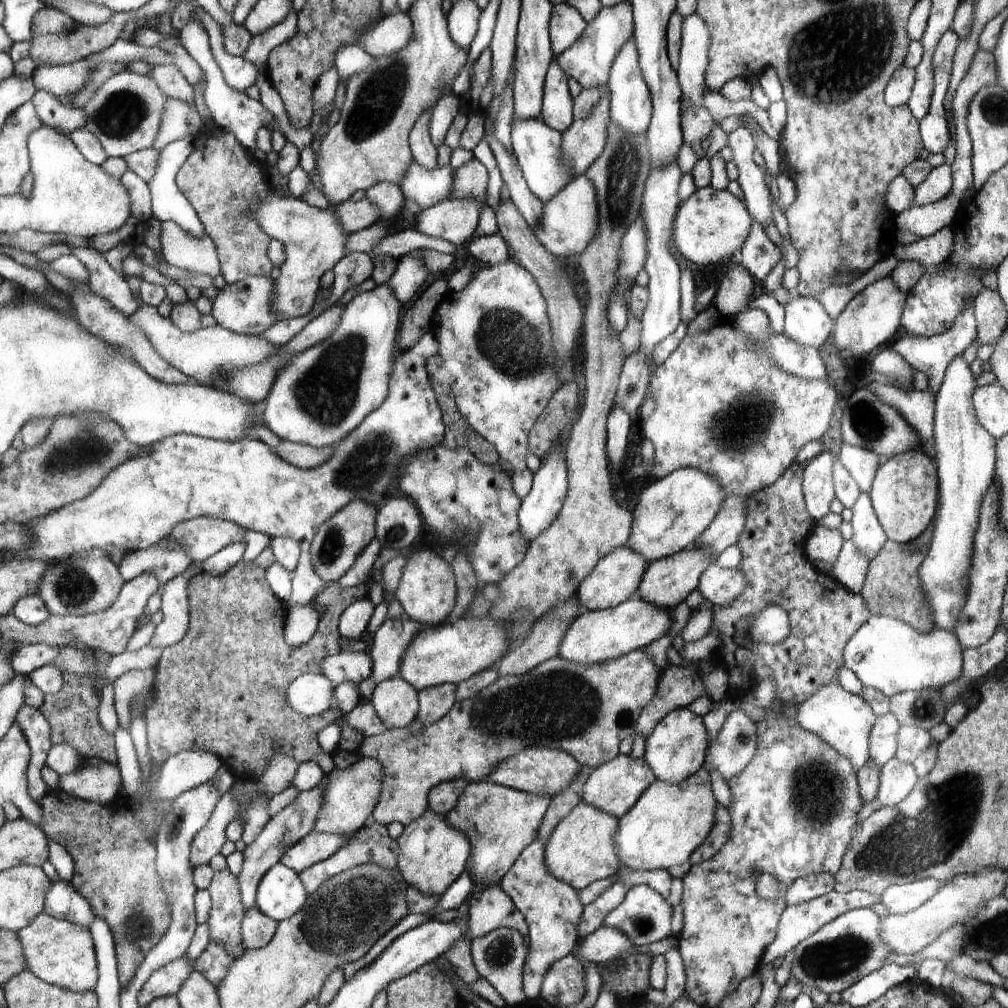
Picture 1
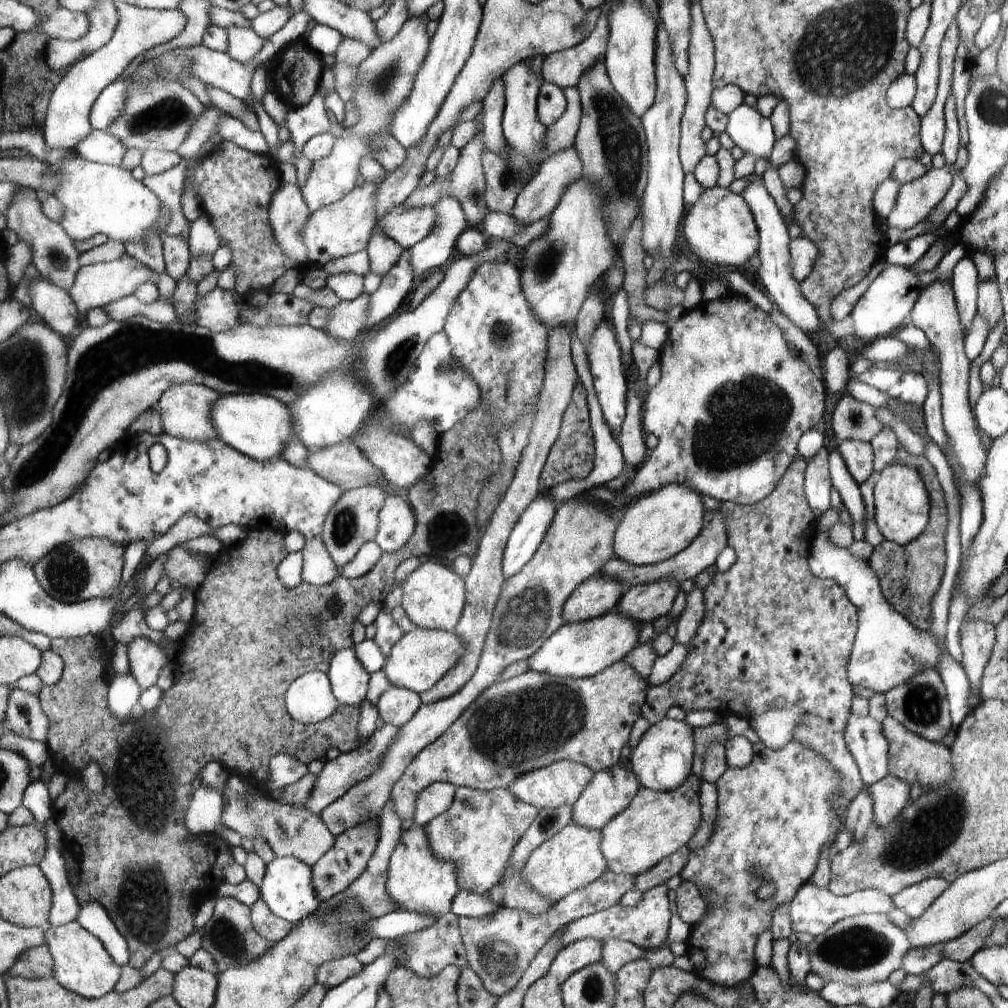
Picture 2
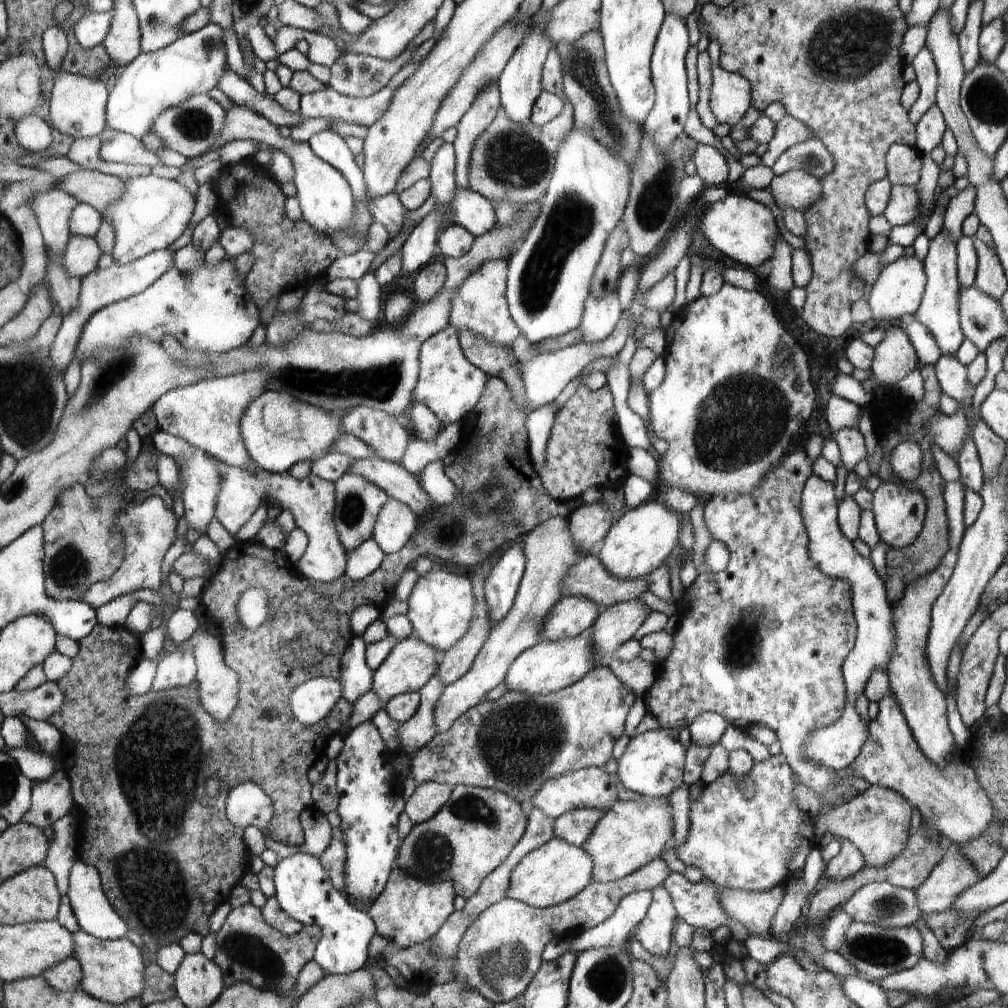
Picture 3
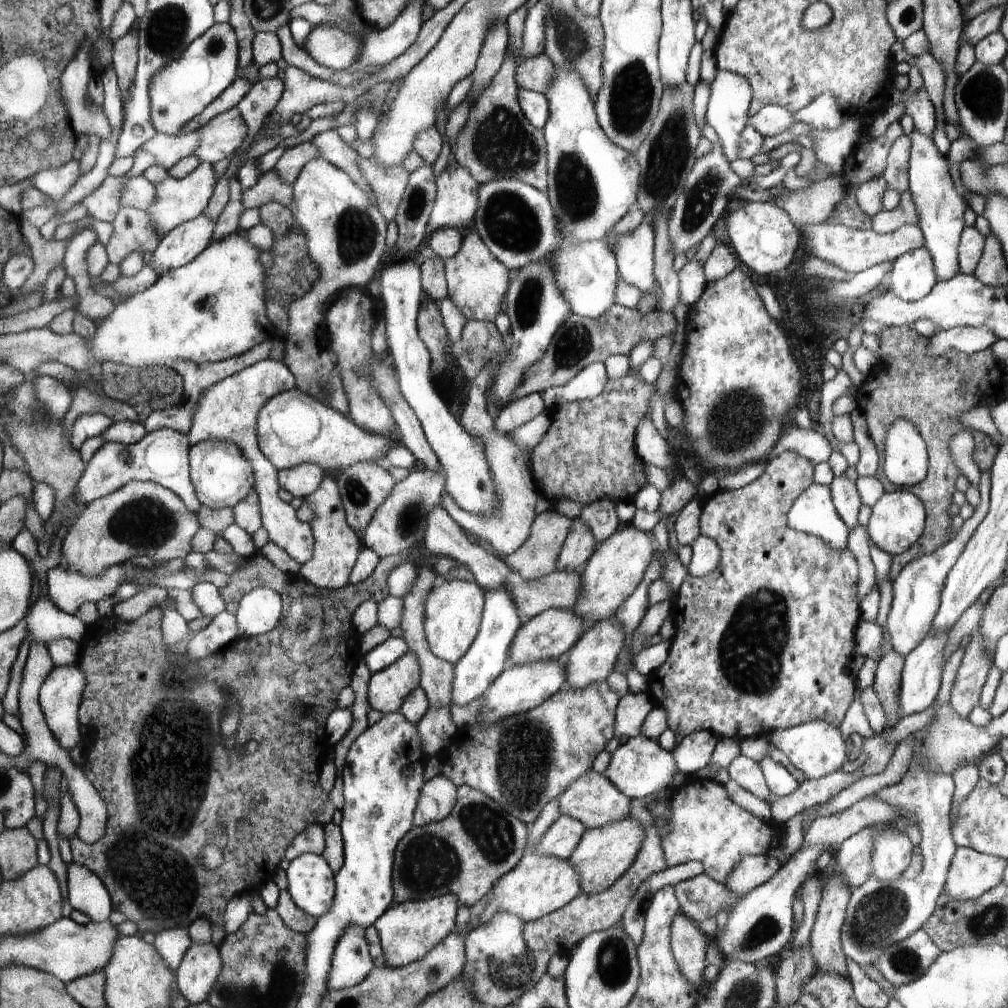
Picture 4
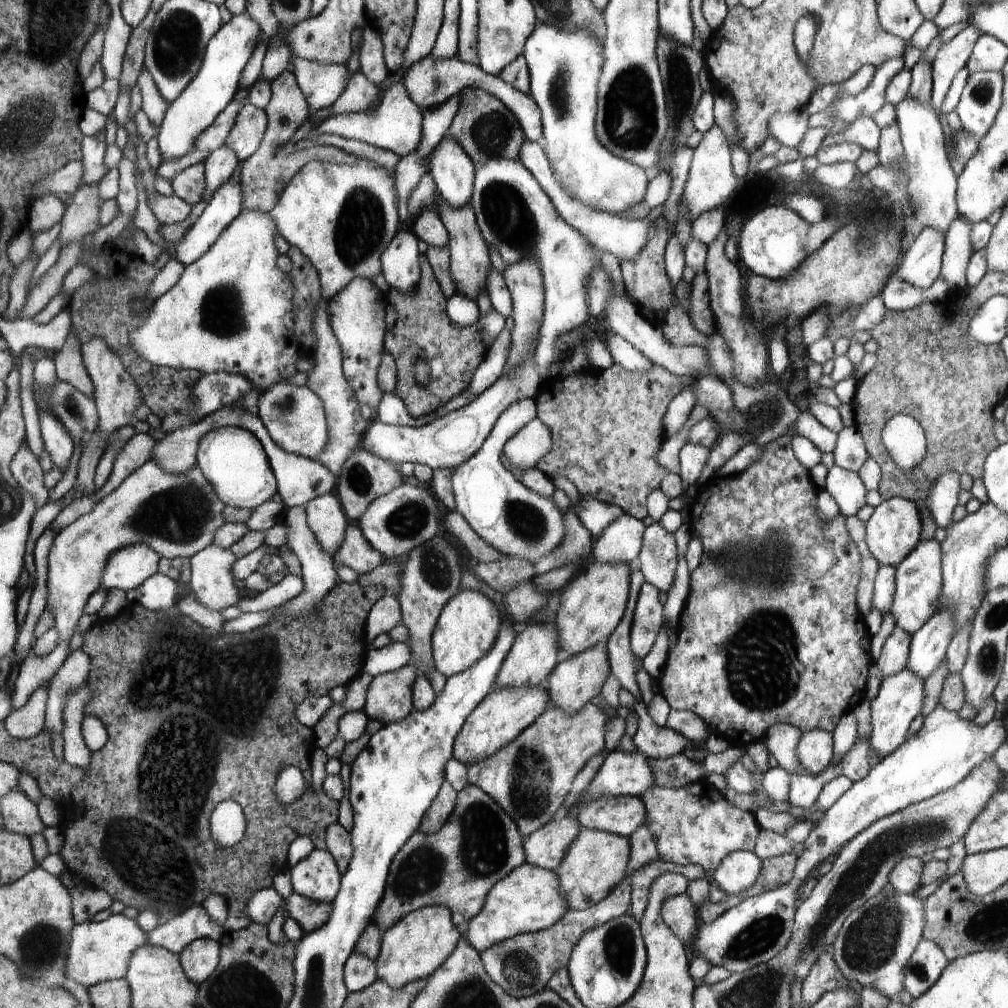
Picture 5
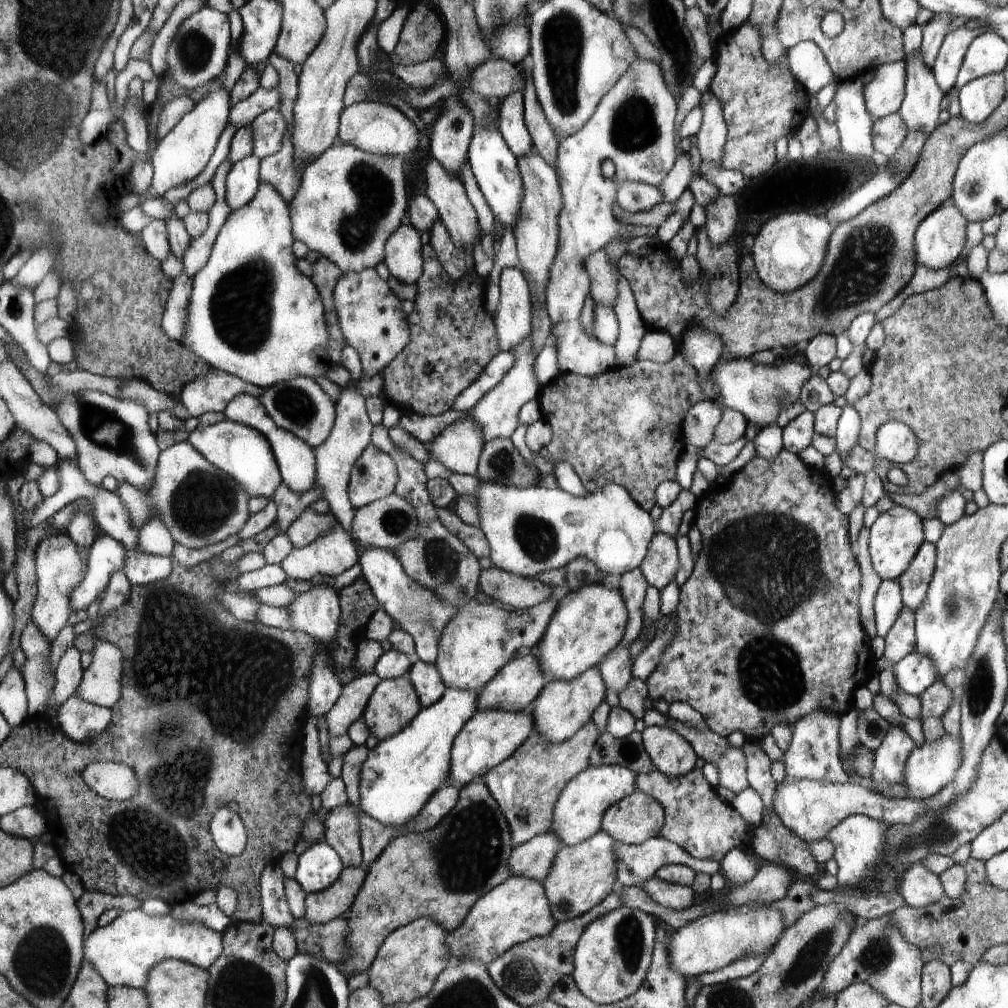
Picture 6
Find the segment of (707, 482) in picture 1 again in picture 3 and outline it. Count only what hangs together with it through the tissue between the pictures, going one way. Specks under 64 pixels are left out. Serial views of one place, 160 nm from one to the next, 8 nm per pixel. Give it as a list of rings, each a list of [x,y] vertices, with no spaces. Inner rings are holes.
[[[656,498],[636,508],[626,508],[622,516],[613,523],[609,536],[605,538],[602,549],[598,552],[602,566],[612,576],[624,580],[649,576],[667,562],[673,548],[680,544],[680,518],[682,514],[670,512]]]

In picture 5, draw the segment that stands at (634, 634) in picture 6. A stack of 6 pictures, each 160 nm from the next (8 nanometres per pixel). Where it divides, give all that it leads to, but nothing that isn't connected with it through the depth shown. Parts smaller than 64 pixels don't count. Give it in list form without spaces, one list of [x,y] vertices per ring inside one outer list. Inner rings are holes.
[[[632,568],[630,575],[630,592],[624,616],[620,620],[620,624],[616,626],[614,632],[608,638],[605,645],[608,648],[608,662],[613,675],[618,678],[622,687],[631,692],[636,699],[641,694],[635,679],[636,673],[640,672],[639,666],[642,665],[636,656],[633,655],[631,649],[631,624],[635,613],[637,598],[644,584],[644,575],[635,568]]]

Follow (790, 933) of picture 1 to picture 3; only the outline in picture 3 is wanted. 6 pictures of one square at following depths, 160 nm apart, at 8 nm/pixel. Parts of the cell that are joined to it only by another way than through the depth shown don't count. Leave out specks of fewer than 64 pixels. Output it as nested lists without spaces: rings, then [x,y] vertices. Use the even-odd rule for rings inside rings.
[[[878,881],[862,886],[836,912],[838,911],[847,913],[852,917],[852,920],[857,922],[870,922],[870,924],[878,924],[878,926],[884,926],[884,928],[913,926],[912,924],[922,915],[920,908],[918,908],[916,889],[906,890],[906,888],[896,887],[888,882]]]

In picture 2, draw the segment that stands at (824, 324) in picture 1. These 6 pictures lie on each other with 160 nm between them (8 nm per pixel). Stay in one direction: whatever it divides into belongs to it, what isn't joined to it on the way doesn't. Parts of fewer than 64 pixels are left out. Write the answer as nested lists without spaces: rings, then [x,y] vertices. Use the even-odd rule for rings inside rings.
[[[750,176],[751,182],[741,194],[750,210],[753,211],[758,230],[760,231],[760,248],[757,250],[757,274],[768,290],[770,298],[774,300],[774,307],[786,315],[792,324],[800,327],[802,331],[818,331],[823,328],[816,309],[802,296],[799,282],[793,277],[793,264],[791,263],[790,241],[788,224],[782,219],[781,212],[770,193],[766,190],[761,176]]]

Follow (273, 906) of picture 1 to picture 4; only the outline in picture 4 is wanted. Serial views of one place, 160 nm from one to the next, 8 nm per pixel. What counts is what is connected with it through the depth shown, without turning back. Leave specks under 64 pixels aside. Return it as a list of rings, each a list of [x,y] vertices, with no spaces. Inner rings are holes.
[[[304,853],[286,869],[290,896],[298,908],[319,919],[336,900],[336,873],[322,855]],[[347,927],[333,954],[332,973],[329,974],[329,988],[339,991],[360,984],[375,967],[369,953],[365,929]]]

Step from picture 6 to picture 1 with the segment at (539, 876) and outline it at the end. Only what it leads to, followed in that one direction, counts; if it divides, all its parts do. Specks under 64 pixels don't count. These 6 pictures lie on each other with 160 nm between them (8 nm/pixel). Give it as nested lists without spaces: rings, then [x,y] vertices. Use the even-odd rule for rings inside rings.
[[[626,750],[604,765],[597,766],[584,781],[582,802],[588,803],[606,814],[620,820],[628,812],[640,795],[654,782],[655,774],[644,758],[634,758]]]

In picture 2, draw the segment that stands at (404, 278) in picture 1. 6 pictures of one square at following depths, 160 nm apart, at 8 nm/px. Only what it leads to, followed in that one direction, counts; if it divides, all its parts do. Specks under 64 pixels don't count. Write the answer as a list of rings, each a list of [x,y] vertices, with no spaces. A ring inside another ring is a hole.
[[[440,195],[432,208],[437,214],[436,224],[420,242],[410,248],[412,268],[415,270],[417,282],[432,271],[439,269],[450,258],[456,239],[469,226],[461,202],[454,195]]]

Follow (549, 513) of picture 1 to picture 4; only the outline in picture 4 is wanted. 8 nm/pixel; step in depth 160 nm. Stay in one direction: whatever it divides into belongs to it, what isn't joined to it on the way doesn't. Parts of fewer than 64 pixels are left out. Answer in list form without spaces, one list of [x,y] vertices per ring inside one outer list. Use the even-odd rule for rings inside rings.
[[[488,590],[485,597],[485,618],[476,641],[468,653],[455,665],[452,682],[452,702],[458,706],[468,706],[470,702],[484,696],[488,688],[504,672],[508,663],[510,644],[521,628],[522,622],[516,612],[514,600],[506,590]]]

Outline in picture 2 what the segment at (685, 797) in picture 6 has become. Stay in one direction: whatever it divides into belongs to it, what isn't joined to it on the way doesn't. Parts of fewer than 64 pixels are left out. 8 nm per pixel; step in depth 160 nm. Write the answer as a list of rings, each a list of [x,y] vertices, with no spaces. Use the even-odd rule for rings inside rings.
[[[794,740],[777,751],[759,741],[753,744],[753,751],[754,756],[747,767],[728,767],[715,782],[718,799],[715,832],[701,849],[689,851],[688,860],[679,874],[699,890],[711,890],[711,900],[704,897],[708,907],[706,916],[691,927],[684,943],[686,955],[694,963],[693,973],[698,978],[723,987],[740,986],[753,976],[756,970],[756,938],[766,926],[770,926],[776,906],[782,902],[792,902],[800,886],[812,880],[820,850],[827,842],[831,842],[831,848],[834,848],[836,835],[843,828],[844,817],[837,814],[833,798],[841,793],[844,784],[840,772],[825,756]],[[754,868],[760,871],[754,874]],[[769,884],[775,886],[774,894],[769,899],[759,899],[757,890]]]

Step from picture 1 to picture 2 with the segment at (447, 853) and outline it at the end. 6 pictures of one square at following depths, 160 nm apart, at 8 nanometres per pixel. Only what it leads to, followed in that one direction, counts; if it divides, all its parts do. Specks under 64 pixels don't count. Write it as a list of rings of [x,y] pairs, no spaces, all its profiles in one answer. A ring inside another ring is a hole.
[[[414,822],[410,829],[403,831],[389,858],[387,891],[396,903],[396,911],[441,917],[451,911],[452,900],[459,890],[456,864],[438,859],[425,828]]]

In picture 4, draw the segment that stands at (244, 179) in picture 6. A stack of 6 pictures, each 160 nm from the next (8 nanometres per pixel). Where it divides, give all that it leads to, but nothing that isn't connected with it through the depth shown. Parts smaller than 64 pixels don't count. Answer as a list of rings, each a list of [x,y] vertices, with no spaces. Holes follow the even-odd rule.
[[[206,213],[194,221],[186,222],[163,238],[148,266],[166,270],[166,273],[187,266],[213,244],[216,228],[218,220],[210,218]]]

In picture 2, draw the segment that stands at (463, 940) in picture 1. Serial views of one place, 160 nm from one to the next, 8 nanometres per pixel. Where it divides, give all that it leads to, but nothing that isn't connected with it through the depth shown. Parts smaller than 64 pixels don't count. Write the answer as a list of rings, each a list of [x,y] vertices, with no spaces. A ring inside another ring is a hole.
[[[452,911],[438,917],[434,924],[422,930],[401,936],[400,938],[389,939],[385,946],[385,954],[396,953],[401,949],[399,962],[404,968],[414,971],[414,974],[422,978],[432,978],[438,976],[441,970],[447,966],[457,966],[460,970],[467,966],[467,952],[464,948],[461,934],[458,930],[458,915]]]

